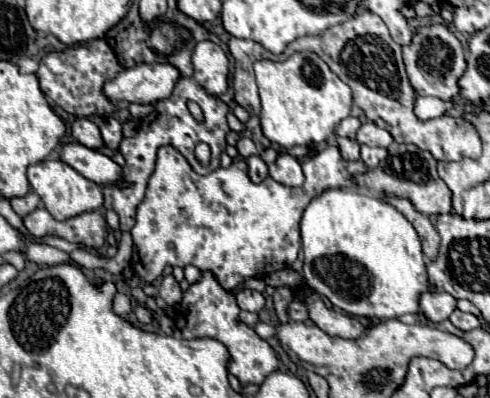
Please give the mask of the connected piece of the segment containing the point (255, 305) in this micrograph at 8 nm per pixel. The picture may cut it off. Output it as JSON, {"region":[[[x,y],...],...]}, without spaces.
{"region":[[[243,289],[241,293],[237,293],[237,305],[245,311],[261,311],[265,305],[265,299],[259,291],[251,291],[251,289]]]}

